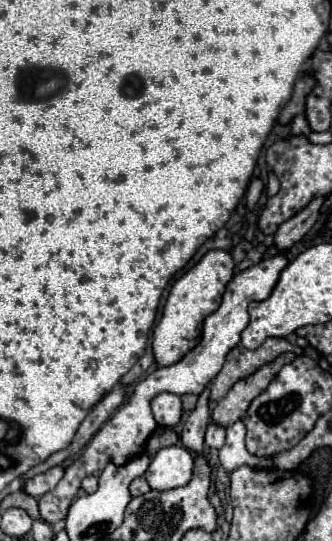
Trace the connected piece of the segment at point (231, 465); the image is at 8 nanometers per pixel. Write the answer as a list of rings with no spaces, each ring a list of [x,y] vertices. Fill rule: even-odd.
[[[237,421],[227,427],[227,441],[219,449],[219,461],[225,467],[225,471],[233,471],[241,465],[251,465],[251,467],[261,467],[261,459],[249,455],[245,449],[245,425],[243,421]]]

